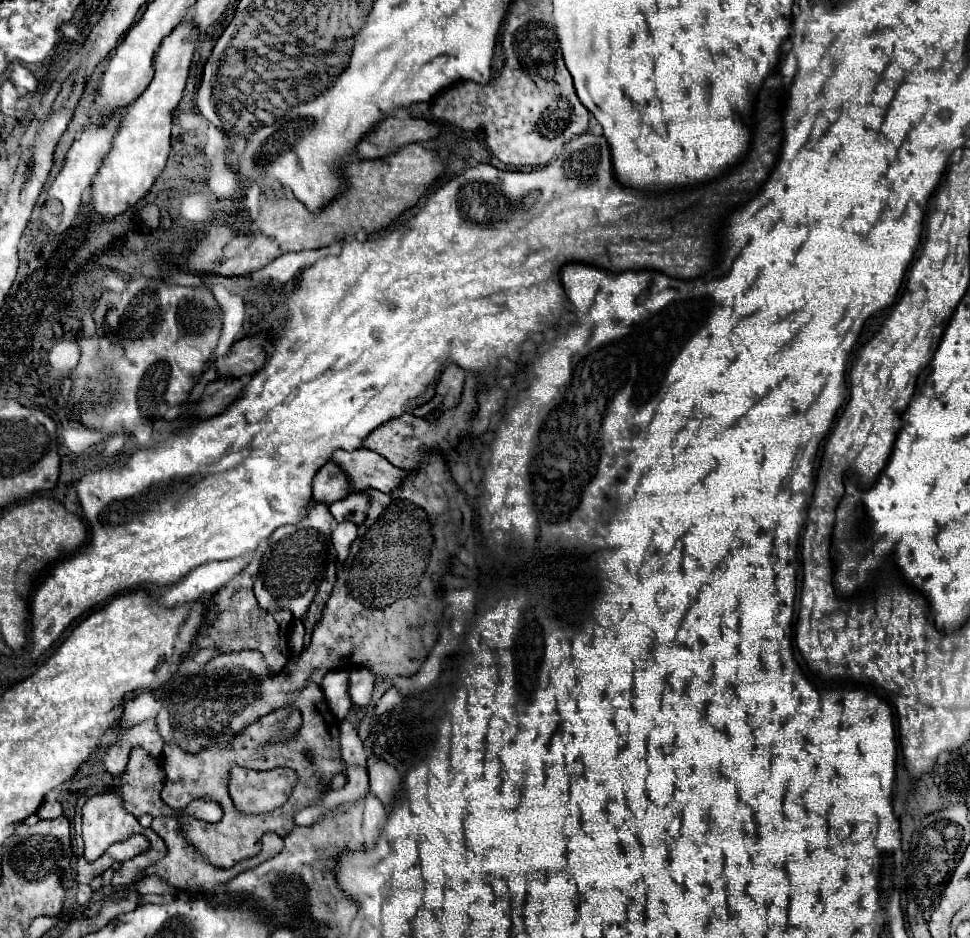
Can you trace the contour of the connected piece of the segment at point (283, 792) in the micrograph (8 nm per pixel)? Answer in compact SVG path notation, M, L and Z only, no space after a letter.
M234 766L229 781L230 798L242 814L266 814L288 800L298 774L290 768L278 768L272 772L272 780L266 780L266 772Z

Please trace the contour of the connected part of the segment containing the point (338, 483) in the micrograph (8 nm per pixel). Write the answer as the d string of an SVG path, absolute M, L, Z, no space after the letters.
M334 462L324 464L314 478L314 500L330 504L346 498L352 492L350 476Z

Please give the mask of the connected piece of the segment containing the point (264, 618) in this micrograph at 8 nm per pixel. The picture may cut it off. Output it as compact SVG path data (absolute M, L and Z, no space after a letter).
M254 560L250 566L246 566L238 576L234 576L222 590L218 590L212 598L212 610L216 614L222 614L226 612L226 622L210 622L206 628L202 628L202 636L198 642L208 642L210 638L210 644L216 644L218 648L218 654L226 654L226 652L240 652L240 650L248 650L248 648L254 648L254 650L260 650L264 654L264 660L266 664L278 672L282 670L282 666L286 666L288 662L288 656L292 658L292 652L288 654L288 650L284 646L280 646L280 636L278 636L278 630L280 630L280 624L276 620L274 614L264 614L254 598L254 592L252 592L252 586L254 586L254 578L258 574L258 566L260 562Z

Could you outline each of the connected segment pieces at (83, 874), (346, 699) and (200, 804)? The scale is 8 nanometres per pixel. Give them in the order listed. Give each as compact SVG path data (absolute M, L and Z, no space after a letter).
M105 852L105 854L93 862L88 862L84 858L79 859L76 880L78 880L78 882L84 882L84 884L90 884L90 880L92 880L94 876L102 874L102 872L110 868L115 861L118 862L118 860L114 860L108 852Z
M334 670L326 674L322 682L322 692L326 696L326 702L330 710L336 714L336 718L346 718L346 714L352 708L352 700L348 694L348 672L346 670Z
M198 798L198 800L192 800L186 808L182 808L180 814L182 816L188 814L206 822L218 822L222 818L222 806L212 798Z

